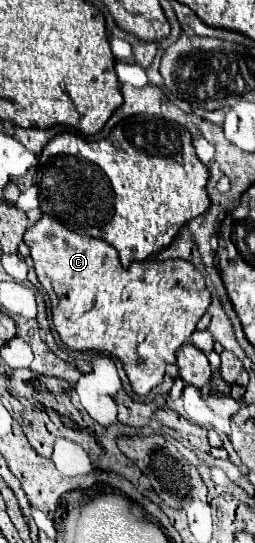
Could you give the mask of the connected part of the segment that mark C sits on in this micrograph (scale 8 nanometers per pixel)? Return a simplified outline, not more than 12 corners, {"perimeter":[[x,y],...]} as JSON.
{"perimeter":[[48,215],[24,233],[70,351],[148,395],[210,305],[182,259],[120,265]]}

